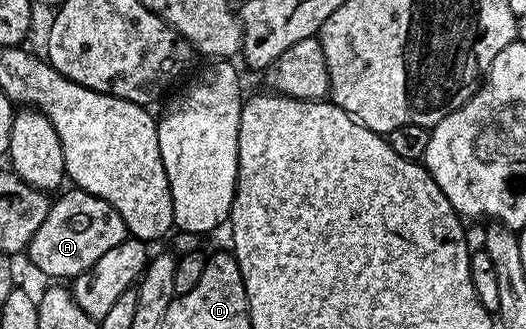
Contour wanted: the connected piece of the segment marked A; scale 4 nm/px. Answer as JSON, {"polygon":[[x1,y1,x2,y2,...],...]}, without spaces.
{"polygon":[[70,188,67,194,59,193,51,201,48,216,44,216,44,224,36,228,36,236,32,236,28,247,30,262,50,280,73,280,79,278,104,252,116,248,128,237,124,220,120,220,120,212,112,208,104,200,92,196,77,188]]}

